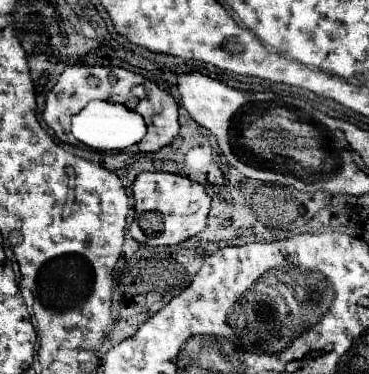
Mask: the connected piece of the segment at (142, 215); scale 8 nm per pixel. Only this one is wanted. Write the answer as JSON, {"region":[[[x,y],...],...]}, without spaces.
{"region":[[[142,172],[138,174],[138,178],[134,180],[134,210],[136,210],[136,218],[130,226],[130,236],[140,242],[140,244],[148,244],[148,246],[172,246],[172,244],[180,244],[184,240],[188,240],[190,236],[202,232],[206,228],[206,216],[210,210],[210,196],[204,192],[204,186],[188,180],[186,176],[180,174],[170,174],[170,172]]]}

